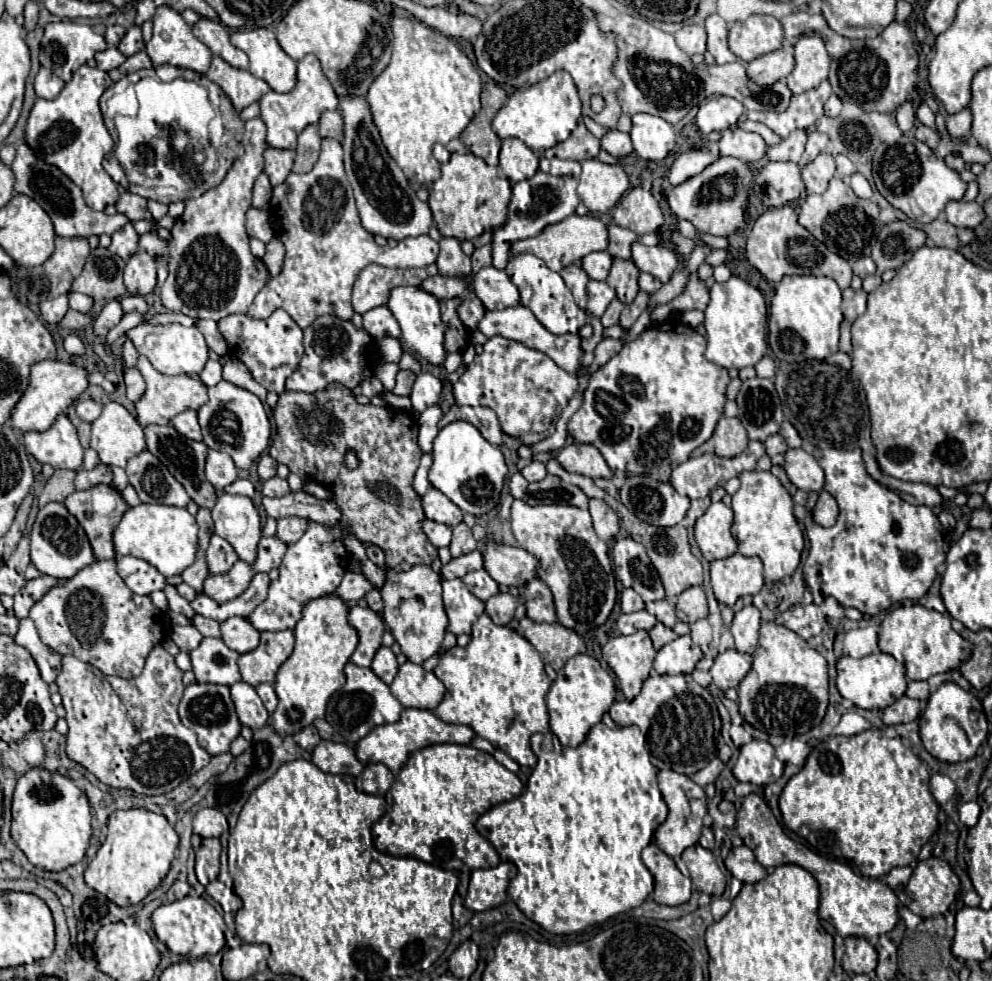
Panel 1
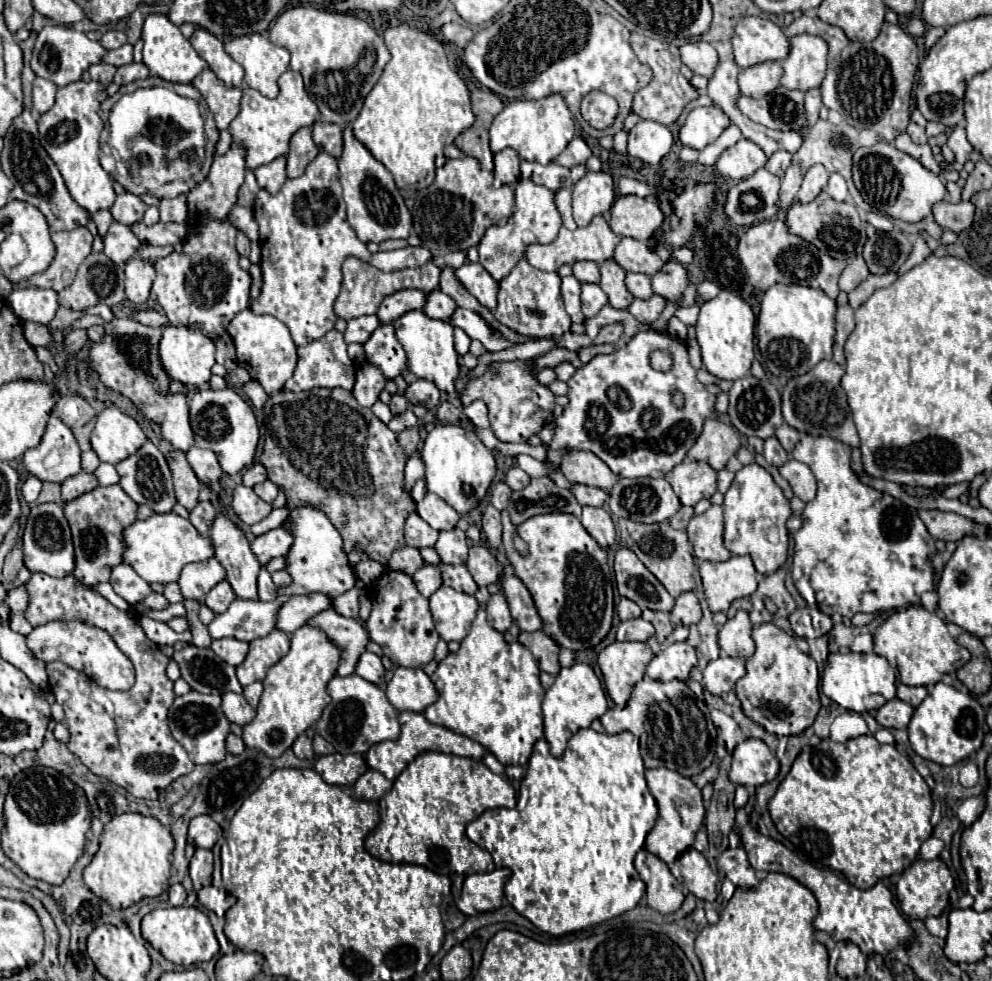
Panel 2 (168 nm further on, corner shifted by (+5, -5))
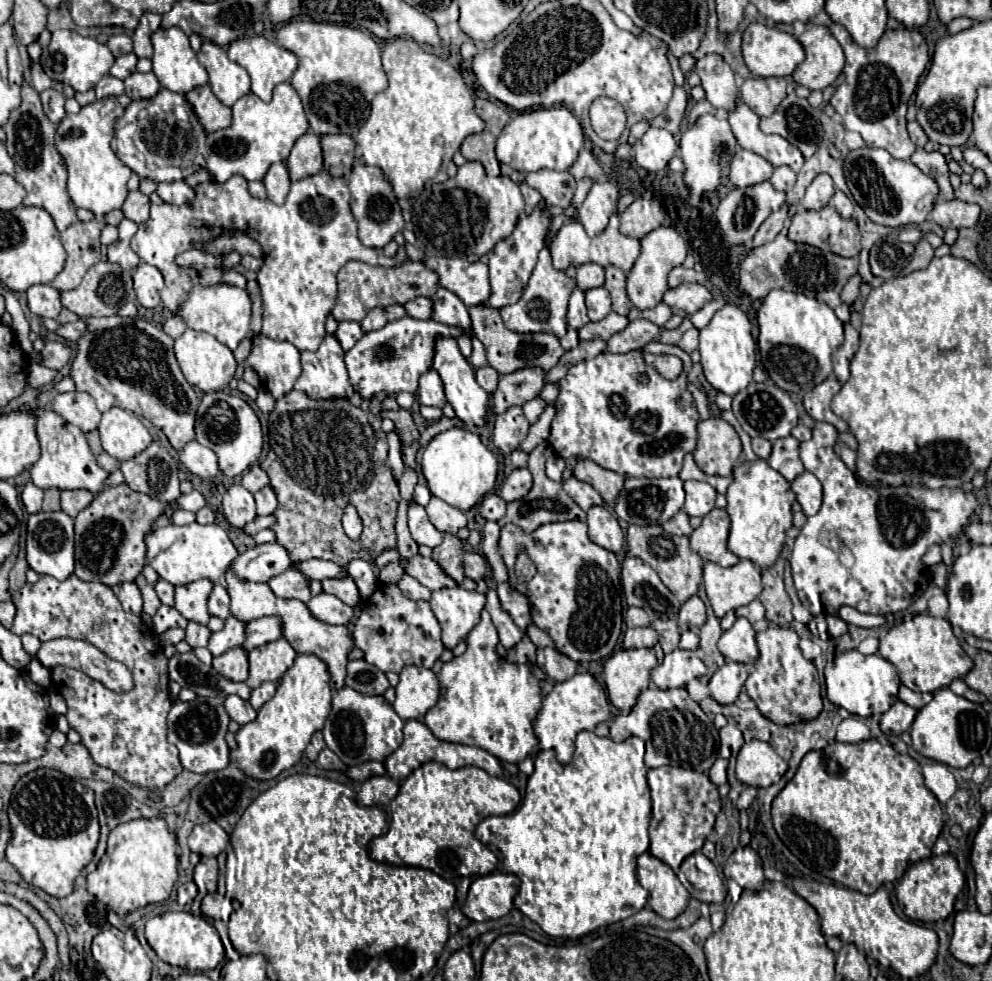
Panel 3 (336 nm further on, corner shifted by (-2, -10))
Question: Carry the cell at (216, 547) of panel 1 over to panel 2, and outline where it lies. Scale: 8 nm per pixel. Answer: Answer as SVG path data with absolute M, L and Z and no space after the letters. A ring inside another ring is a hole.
M213 557L199 563L189 563L181 571L181 579L177 583L179 583L183 599L193 599L197 603L203 603L211 587L215 587L223 579L225 579L225 569Z

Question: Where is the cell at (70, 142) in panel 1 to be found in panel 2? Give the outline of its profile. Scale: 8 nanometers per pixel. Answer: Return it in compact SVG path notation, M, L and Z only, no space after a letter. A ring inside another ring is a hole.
M77 81L57 89L55 105L39 117L39 141L61 171L67 191L73 201L91 215L99 209L109 209L115 203L111 175L99 165L99 135L103 121L97 115L101 101L107 99L105 87L97 81Z

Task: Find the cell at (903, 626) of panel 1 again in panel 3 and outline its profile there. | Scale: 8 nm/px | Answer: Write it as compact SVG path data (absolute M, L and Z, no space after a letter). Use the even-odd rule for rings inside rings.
M914 614L890 628L890 632L880 640L880 656L898 668L904 686L918 692L940 690L952 680L964 678L974 666L972 658L958 644L950 622L930 614Z

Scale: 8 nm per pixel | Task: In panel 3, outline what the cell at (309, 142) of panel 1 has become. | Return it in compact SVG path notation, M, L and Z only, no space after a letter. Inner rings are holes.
M306 132L300 136L286 160L290 170L290 180L298 182L306 176L316 174L322 170L322 148L320 148L320 136L314 132Z

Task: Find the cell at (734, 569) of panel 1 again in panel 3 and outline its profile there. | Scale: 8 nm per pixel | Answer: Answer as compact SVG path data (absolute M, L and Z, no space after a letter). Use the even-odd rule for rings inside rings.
M740 560L730 568L718 564L704 564L704 586L708 600L718 618L750 604L762 592L760 568L750 560Z

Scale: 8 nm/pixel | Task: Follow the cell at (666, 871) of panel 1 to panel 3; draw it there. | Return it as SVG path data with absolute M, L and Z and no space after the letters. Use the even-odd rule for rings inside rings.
M646 852L638 858L636 876L638 882L650 892L650 908L662 918L672 920L680 916L680 912L684 912L684 908L688 906L688 890L680 884L674 870L652 854Z

